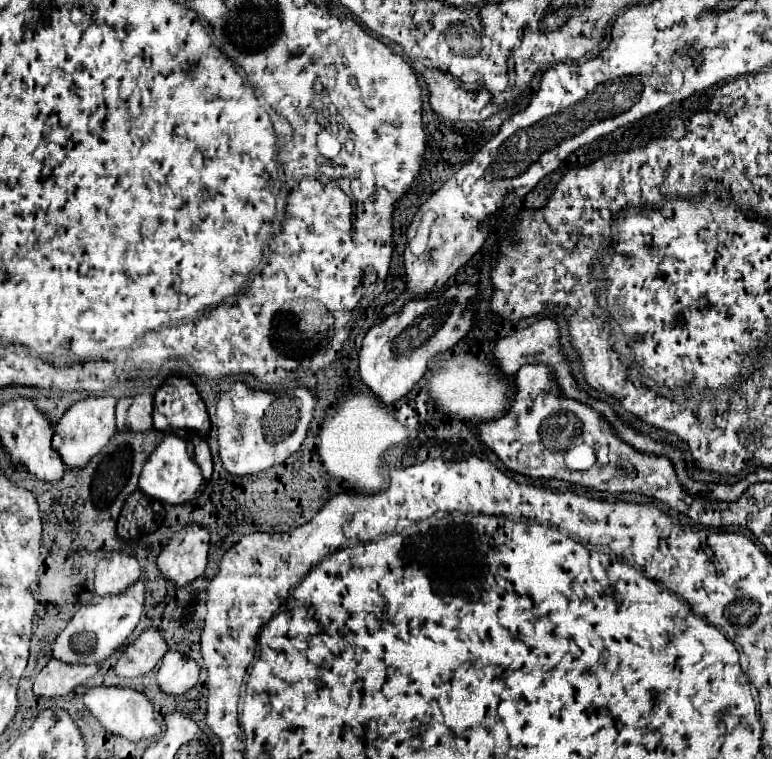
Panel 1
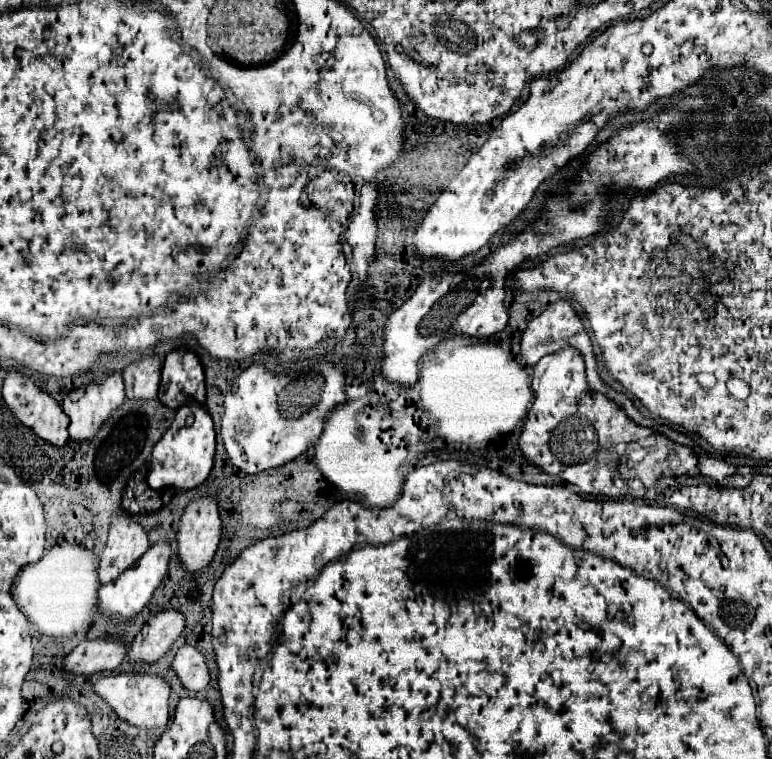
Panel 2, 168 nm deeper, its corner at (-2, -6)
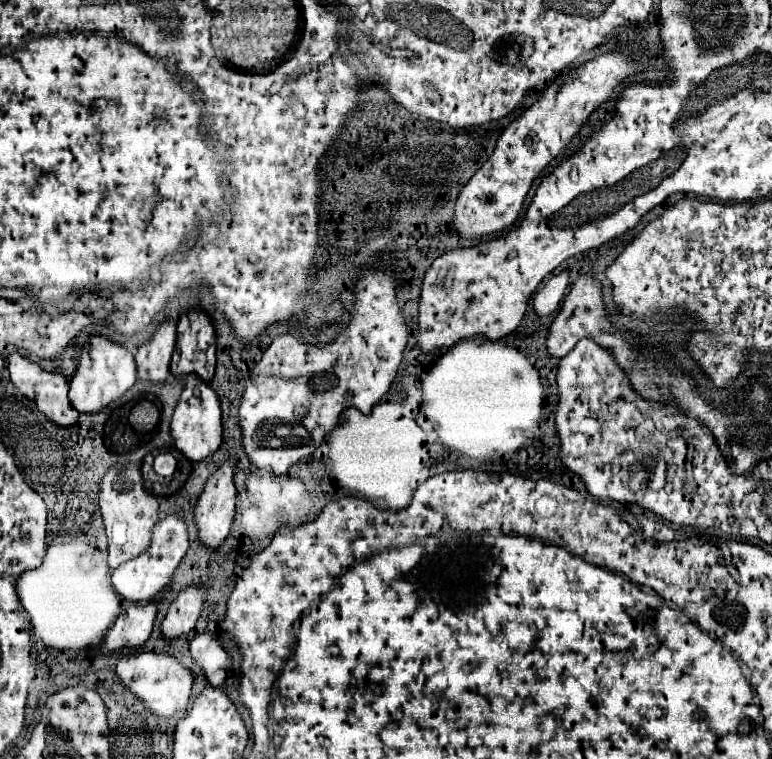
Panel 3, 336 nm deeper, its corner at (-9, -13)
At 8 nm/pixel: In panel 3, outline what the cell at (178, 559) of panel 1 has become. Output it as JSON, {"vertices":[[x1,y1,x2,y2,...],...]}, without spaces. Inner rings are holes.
{"vertices":[[229,461,213,473,195,505,197,537,203,547,219,549,225,543,235,515,235,493,233,461]]}

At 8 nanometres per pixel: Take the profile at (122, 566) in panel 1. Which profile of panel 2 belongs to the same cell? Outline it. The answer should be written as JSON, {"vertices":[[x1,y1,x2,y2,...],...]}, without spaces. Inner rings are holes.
{"vertices":[[120,508,120,512,110,522,108,542,100,558,100,582,108,584,114,580,114,576,120,576,126,568,132,568,134,562,140,560,140,556,150,546,146,530]]}

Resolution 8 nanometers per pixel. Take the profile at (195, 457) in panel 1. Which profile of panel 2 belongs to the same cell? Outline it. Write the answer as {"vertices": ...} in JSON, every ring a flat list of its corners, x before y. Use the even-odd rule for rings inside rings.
{"vertices":[[186,400,186,404,176,408,170,428,160,438,160,442,154,446,150,472,148,472,148,484,154,490,160,490,164,486,174,486,178,490,190,490,208,478,212,464,214,464,212,416,208,414,204,404]]}

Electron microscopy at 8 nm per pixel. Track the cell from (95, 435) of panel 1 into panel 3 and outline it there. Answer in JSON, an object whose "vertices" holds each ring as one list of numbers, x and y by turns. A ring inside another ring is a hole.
{"vertices":[[91,337,89,345,81,353,77,373,71,379,69,401,79,413,97,413,115,399,119,399,123,393,127,393,135,385,135,381,137,371,133,355,125,347,111,343,105,337]]}

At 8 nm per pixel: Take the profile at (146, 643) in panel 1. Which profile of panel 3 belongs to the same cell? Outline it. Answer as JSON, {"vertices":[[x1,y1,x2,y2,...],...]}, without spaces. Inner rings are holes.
{"vertices":[[189,587,183,589,177,599,171,603,159,631,165,641,177,639,179,635,187,635,195,629,195,623,201,615,201,603,205,601,203,587]]}

